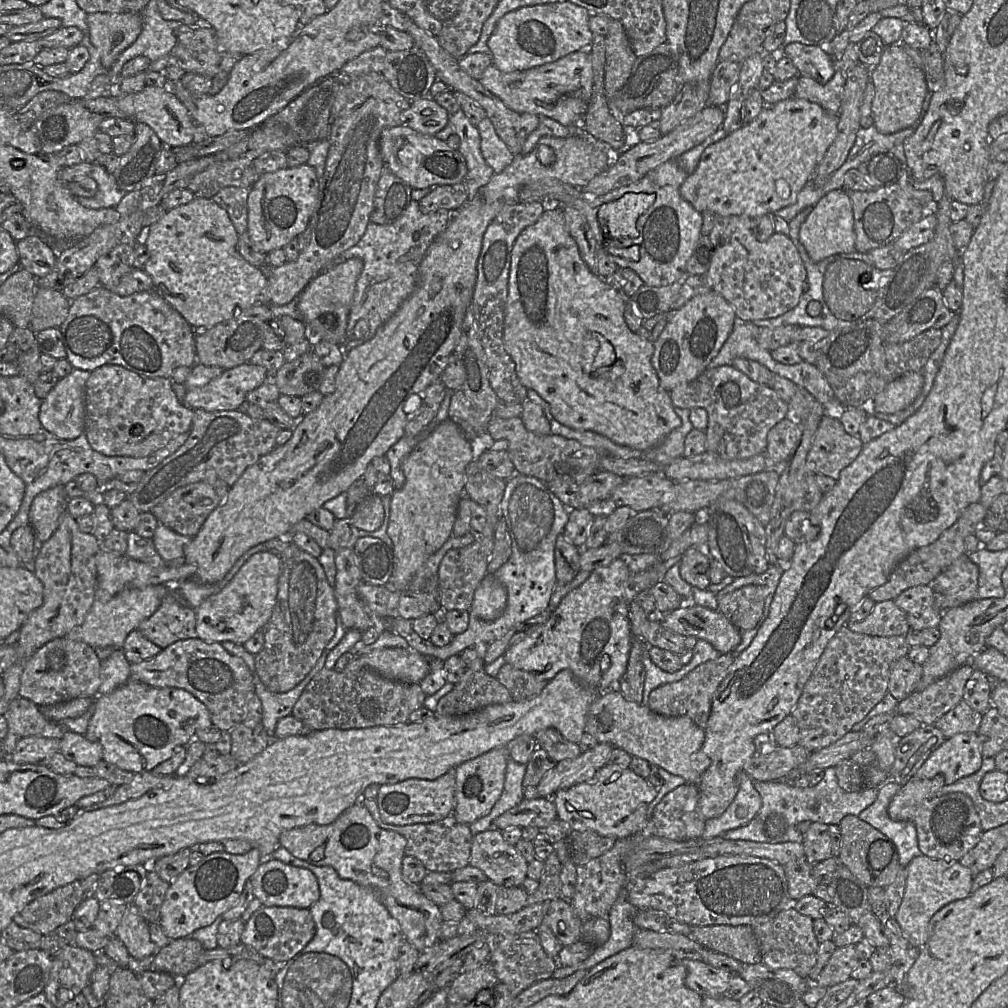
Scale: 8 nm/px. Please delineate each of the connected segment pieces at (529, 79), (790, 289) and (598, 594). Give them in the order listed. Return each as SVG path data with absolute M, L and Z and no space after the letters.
M576 51L556 61L526 70L501 72L494 65L487 67L479 82L497 96L508 108L549 117L564 126L584 121L593 87L593 68L590 51Z
M715 215L714 226L709 234L709 239L713 245L713 254L707 276L712 290L721 294L735 309L736 316L745 321L762 320L778 317L793 309L799 302L803 293L803 282L807 279L807 272L800 254L789 236L774 232L770 238L764 242L758 241L752 233L752 219L746 215Z
M622 557L591 571L579 587L562 598L546 622L531 626L529 634L505 651L505 663L539 675L546 681L551 680L559 671L568 669L583 686L599 696L611 689L618 689L618 681L626 670L632 646L629 605L624 597L625 583L630 576L631 572Z

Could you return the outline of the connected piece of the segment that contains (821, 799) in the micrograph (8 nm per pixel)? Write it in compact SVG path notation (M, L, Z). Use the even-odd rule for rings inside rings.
M828 767L824 770L822 781L815 786L796 787L789 781L754 781L753 785L761 796L762 806L756 817L747 825L729 830L723 834L723 838L735 841L753 841L760 843L803 842L803 834L797 830L796 825L803 821L819 822L827 825L839 825L846 815L858 816L864 809L870 806L877 797L878 788L864 786L856 792L846 792L838 784L836 768ZM827 787L826 796L821 796L821 789ZM771 814L782 816L786 822L785 833L778 838L770 838L765 832L765 820Z

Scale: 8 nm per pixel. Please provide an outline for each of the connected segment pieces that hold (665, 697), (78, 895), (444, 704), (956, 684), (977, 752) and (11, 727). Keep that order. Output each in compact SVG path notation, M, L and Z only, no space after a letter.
M730 653L721 654L691 670L679 681L661 685L651 691L648 707L663 716L688 716L700 728L705 729L711 712L713 696L728 673L734 658Z
M76 880L28 903L13 917L13 921L20 927L33 930L44 936L71 920L76 907L84 899L81 883Z
M479 642L473 647L478 657L466 666L454 688L440 698L435 715L461 716L488 705L513 701L507 688L496 677L491 677L484 671L488 643Z
M964 664L949 674L930 684L922 691L914 691L898 702L896 713L911 715L922 725L935 725L935 722L962 699L965 684L974 668Z
M959 733L946 738L918 769L915 777L931 779L943 775L945 784L951 785L970 776L981 767L981 744L982 738L978 733Z
M20 696L11 701L4 716L8 731L19 738L40 736L62 739L68 731L61 724L46 719L36 704Z

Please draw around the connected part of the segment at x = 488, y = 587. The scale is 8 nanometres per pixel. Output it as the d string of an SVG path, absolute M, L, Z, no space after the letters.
M487 574L475 589L468 612L481 620L493 621L503 614L506 604L506 587L494 574Z

